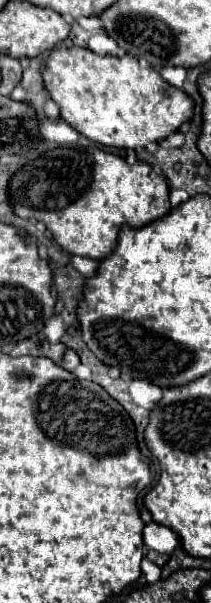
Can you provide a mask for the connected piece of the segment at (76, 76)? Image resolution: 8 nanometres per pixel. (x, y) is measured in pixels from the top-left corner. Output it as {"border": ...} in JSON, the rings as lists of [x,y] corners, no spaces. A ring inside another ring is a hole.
{"border":[[[57,47],[41,67],[45,89],[59,105],[61,119],[83,137],[117,149],[161,143],[193,115],[193,101],[169,85],[157,71],[141,67],[135,57],[97,55],[83,47]]]}

